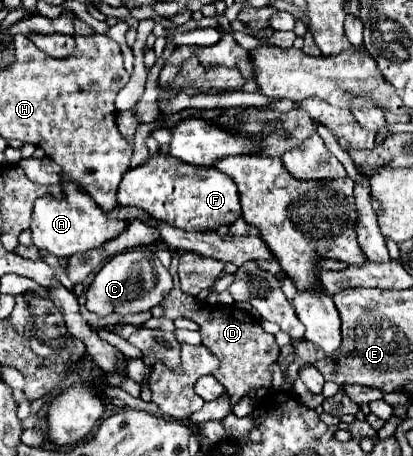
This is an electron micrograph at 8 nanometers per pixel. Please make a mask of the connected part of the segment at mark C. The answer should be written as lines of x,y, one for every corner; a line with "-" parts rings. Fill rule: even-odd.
129,250
125,254
113,256
93,278
85,296
87,296
87,310
107,316
111,312
129,314
129,312
143,312
157,306
165,294
171,290
173,280
169,270
159,262
155,252
149,250

